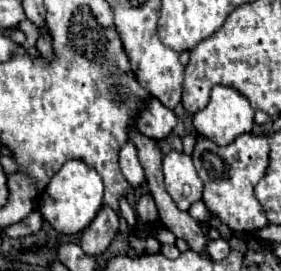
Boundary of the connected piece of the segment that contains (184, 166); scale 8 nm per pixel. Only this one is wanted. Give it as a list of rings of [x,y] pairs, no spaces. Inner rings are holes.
[[[170,151],[164,157],[164,183],[168,195],[180,211],[188,211],[194,201],[202,199],[204,183],[196,175],[192,159],[184,153]]]

